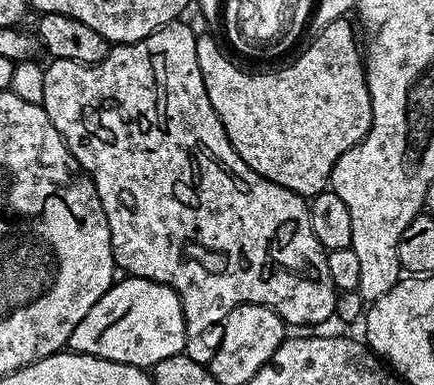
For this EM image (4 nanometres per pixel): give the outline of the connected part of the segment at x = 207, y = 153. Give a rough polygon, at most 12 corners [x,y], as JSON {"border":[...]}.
{"border":[[181,21],[41,106],[116,268],[207,365],[246,303],[335,313],[306,198],[233,149]]}

